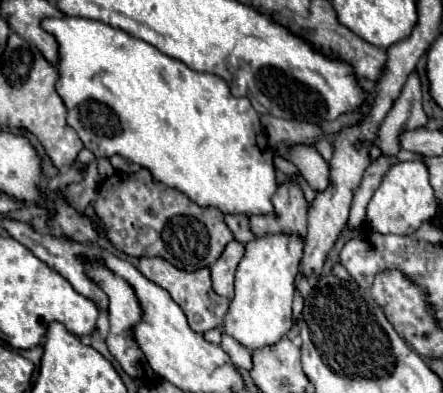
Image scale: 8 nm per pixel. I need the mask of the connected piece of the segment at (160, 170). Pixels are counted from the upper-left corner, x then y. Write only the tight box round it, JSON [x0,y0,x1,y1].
[42,16,278,216]

